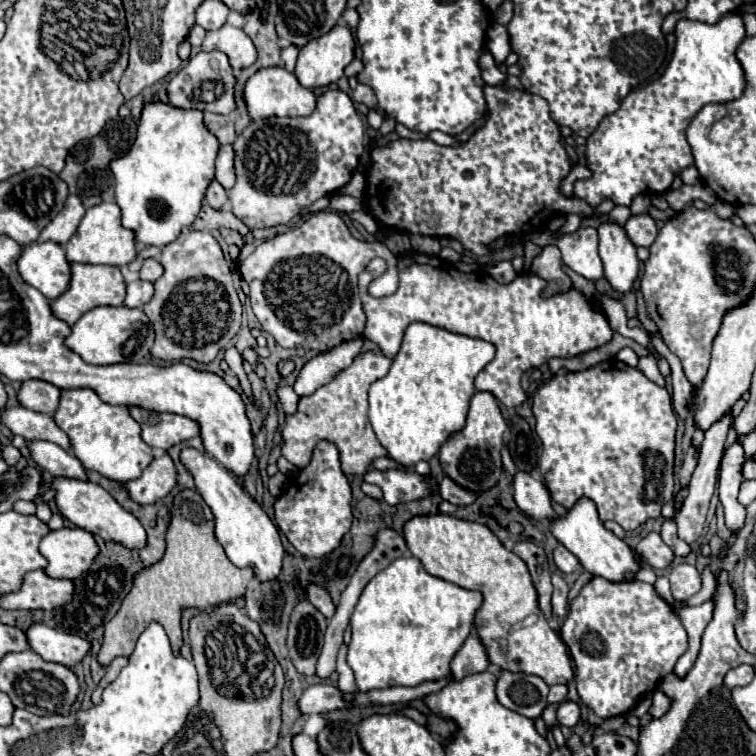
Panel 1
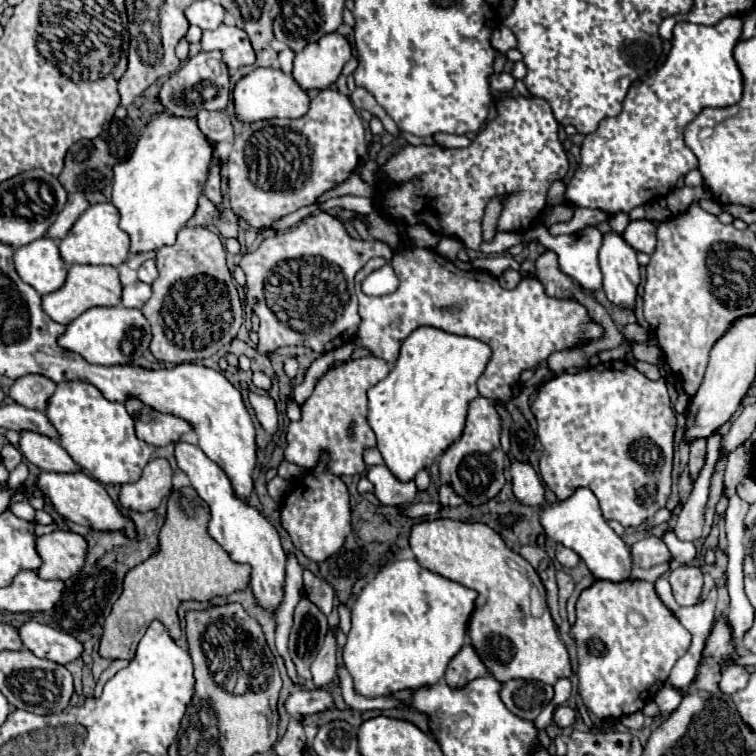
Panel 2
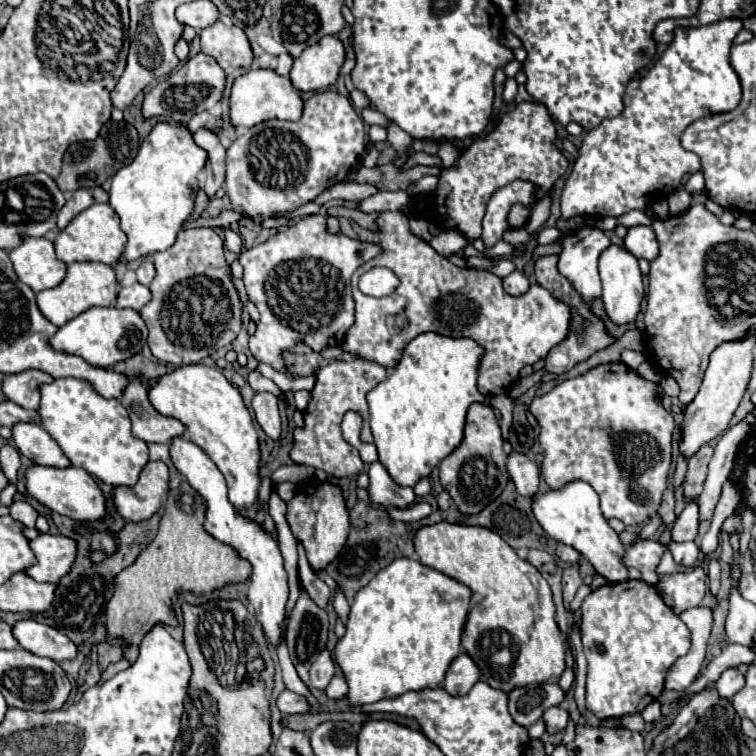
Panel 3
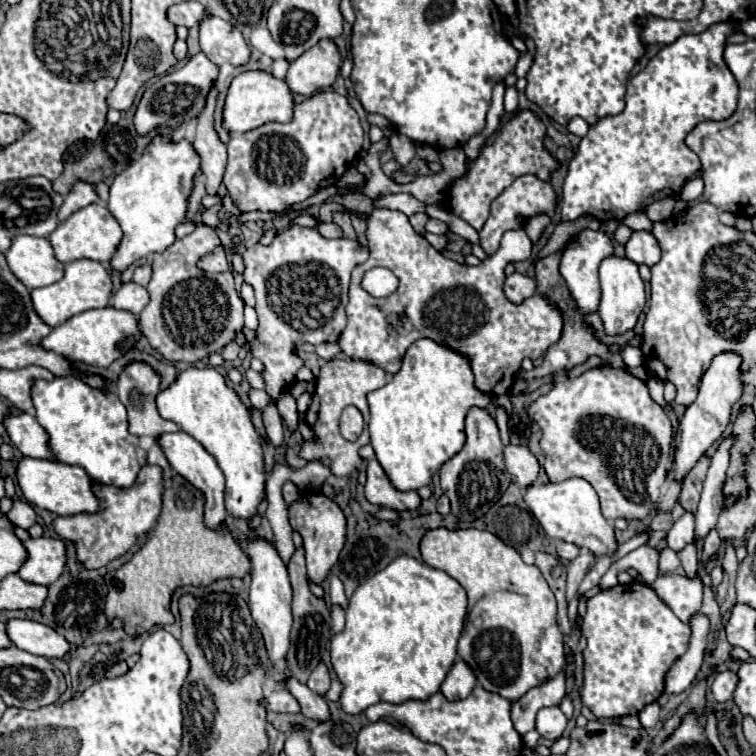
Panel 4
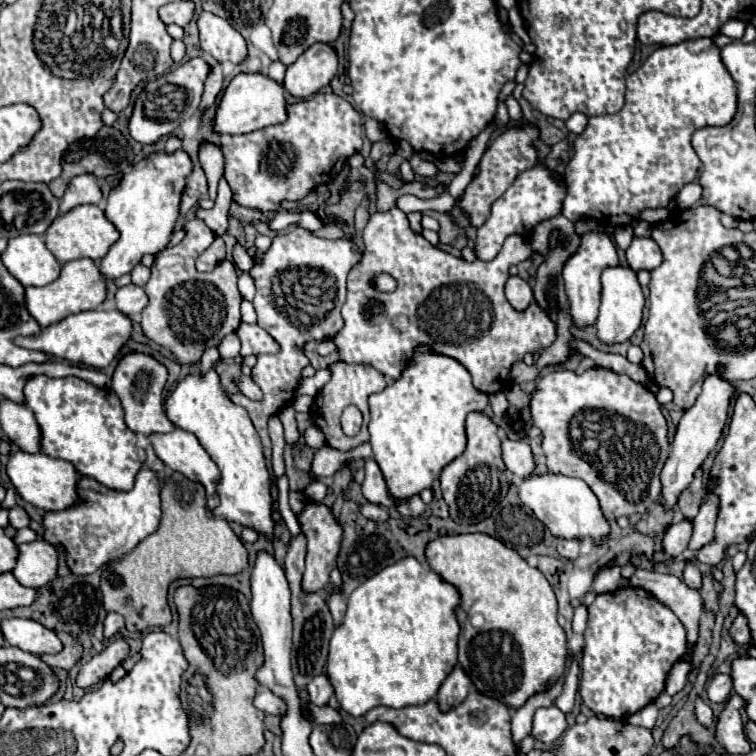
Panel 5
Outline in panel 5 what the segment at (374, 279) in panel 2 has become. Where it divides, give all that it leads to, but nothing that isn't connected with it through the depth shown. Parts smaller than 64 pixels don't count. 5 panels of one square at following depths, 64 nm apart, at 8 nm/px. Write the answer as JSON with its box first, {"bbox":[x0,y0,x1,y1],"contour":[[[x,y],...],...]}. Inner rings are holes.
{"bbox":[374,274,396,292],"contour":[[[378,274],[376,280],[374,280],[374,286],[376,286],[378,290],[382,290],[382,292],[390,292],[390,290],[396,288],[396,282],[394,282],[394,278],[388,276],[388,274]]]}

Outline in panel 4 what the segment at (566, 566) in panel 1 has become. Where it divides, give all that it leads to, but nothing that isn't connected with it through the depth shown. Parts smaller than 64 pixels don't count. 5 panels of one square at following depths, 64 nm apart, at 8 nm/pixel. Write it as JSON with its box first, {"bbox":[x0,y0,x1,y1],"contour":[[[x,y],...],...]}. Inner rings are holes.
{"bbox":[556,542,578,562],"contour":[[[558,542],[556,550],[558,550],[558,556],[566,562],[572,562],[578,556],[578,546],[570,544],[570,542]]]}

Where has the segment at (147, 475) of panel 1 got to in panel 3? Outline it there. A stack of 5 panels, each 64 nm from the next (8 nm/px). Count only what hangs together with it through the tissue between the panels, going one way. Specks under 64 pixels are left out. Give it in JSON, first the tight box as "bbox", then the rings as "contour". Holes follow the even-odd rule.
{"bbox":[110,462,168,522],"contour":[[[148,462],[140,472],[136,486],[118,486],[110,494],[116,514],[124,522],[146,522],[160,510],[166,500],[168,468],[164,462]]]}

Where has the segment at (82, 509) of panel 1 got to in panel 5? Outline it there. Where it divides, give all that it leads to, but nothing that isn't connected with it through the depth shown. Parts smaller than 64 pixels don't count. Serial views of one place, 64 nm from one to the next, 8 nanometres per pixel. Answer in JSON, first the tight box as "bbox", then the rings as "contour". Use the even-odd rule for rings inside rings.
{"bbox":[6,450,80,510],"contour":[[[18,450],[16,454],[10,456],[10,460],[6,464],[6,474],[8,474],[10,484],[14,486],[14,490],[28,504],[32,504],[36,508],[42,508],[42,510],[64,510],[64,508],[68,508],[68,506],[78,502],[76,480],[78,480],[80,474],[66,460],[56,460],[52,456],[44,456],[44,452],[30,454],[30,452]]]}

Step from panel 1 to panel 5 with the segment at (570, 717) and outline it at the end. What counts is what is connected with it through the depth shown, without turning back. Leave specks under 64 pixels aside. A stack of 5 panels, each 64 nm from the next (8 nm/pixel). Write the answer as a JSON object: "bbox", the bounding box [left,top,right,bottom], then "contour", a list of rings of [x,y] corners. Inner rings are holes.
{"bbox":[532,708,566,744],"contour":[[[538,708],[532,724],[532,738],[544,744],[554,744],[566,730],[566,716],[558,708]]]}

